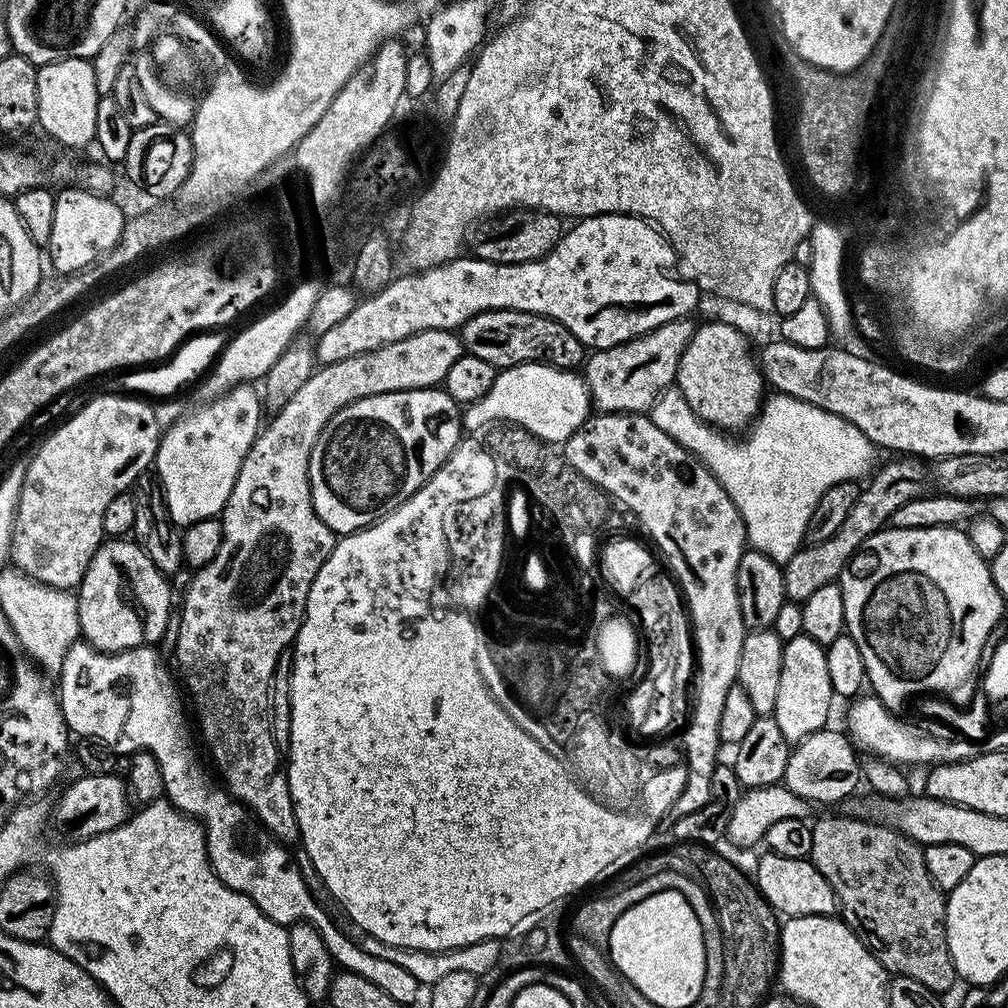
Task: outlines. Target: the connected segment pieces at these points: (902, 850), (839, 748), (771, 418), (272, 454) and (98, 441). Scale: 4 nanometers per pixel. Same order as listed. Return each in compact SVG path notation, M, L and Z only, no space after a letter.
M843 814L844 816L824 816L820 821L812 824L812 855L810 861L817 868L818 873L826 878L826 881L833 887L836 895L839 915L845 924L868 945L869 950L875 952L880 965L892 976L905 976L906 978L914 978L917 982L922 982L922 986L926 986L930 991L937 994L945 994L951 990L955 984L958 984L956 967L950 958L950 950L948 949L948 939L946 938L946 926L944 919L946 918L946 896L940 891L938 886L934 886L934 882L930 878L930 874L926 870L926 858L921 845L914 843L909 836L903 836L898 830L894 830L885 824L878 824L870 820L862 820L858 816L851 814Z
M825 726L800 741L792 748L790 762L786 762L786 774L782 781L784 787L813 805L847 801L855 793L852 791L856 783L860 784L862 780L861 757L851 739L843 731L831 732L830 729Z
M675 386L667 388L666 391L652 403L651 408L648 409L646 414L654 422L654 426L658 426L658 430L663 430L664 433L670 434L670 438L674 438L674 442L678 442L678 446L682 446L690 454L694 454L708 467L710 474L714 474L714 478L718 478L722 490L726 490L726 494L730 494L730 498L738 510L738 514L742 518L747 543L751 545L755 551L766 554L775 564L781 566L790 558L794 558L794 554L805 543L804 535L808 529L810 514L814 514L814 506L818 506L818 498L822 498L822 494L826 494L826 490L830 490L830 486L841 484L844 480L859 481L861 479L859 476L865 475L864 477L867 477L877 463L876 455L878 455L878 449L876 445L870 442L870 438L866 438L866 434L862 430L858 430L858 426L854 426L846 418L842 418L838 414L827 412L818 406L814 406L810 402L802 402L793 396L783 394L769 395L761 407L760 415L752 421L746 434L744 434L748 436L742 437L741 440L735 440L735 438L732 437L735 435L725 434L721 429L713 428L711 424L707 424L705 420L698 419L690 410L690 402L686 402L686 398L680 393L680 389Z
M439 328L422 330L410 338L402 338L402 342L390 342L390 346L370 350L361 356L342 358L342 362L317 367L312 376L306 378L306 383L298 386L294 398L271 417L269 424L267 421L261 427L260 435L250 446L238 470L234 490L230 490L224 511L218 517L222 526L222 546L218 546L218 554L214 554L206 566L191 573L184 604L179 607L181 630L178 631L174 661L184 675L183 687L186 692L188 687L192 704L196 707L199 739L200 736L204 739L208 756L212 759L211 767L218 776L220 771L219 779L233 800L245 804L260 827L285 846L295 845L300 839L300 831L294 818L282 752L276 749L277 737L272 731L272 675L278 654L295 645L296 635L304 621L310 586L338 539L337 533L332 532L314 510L308 477L310 450L314 450L314 442L318 442L318 434L322 434L326 422L330 422L338 410L350 406L350 402L378 394L443 385L447 371L461 355L459 335Z
M136 394L119 395L96 396L89 404L82 405L65 424L58 425L41 442L40 449L24 468L20 501L12 527L10 560L19 571L39 584L65 590L79 589L92 556L106 539L102 518L106 515L110 498L129 491L137 478L153 467L160 445L162 423L147 399Z

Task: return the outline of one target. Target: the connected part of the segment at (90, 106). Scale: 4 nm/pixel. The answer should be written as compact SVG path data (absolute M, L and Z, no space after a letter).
M59 60L53 64L41 64L38 74L38 124L54 139L68 148L84 148L95 141L94 121L98 111L98 86L94 86L94 70L91 60Z

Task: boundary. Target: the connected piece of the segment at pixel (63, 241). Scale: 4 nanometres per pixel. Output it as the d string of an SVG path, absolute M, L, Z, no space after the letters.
M64 186L56 192L54 230L50 230L46 256L52 259L57 273L80 272L118 243L126 215L114 201L108 199L112 198L99 192L88 192L79 186Z

